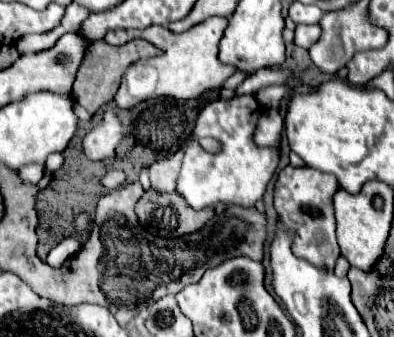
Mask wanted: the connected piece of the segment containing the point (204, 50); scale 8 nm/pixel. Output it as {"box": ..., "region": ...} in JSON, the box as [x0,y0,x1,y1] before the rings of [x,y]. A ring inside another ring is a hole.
{"box":[104,18,236,110],"region":[[[208,18],[196,26],[192,26],[184,34],[172,34],[164,26],[150,26],[144,30],[112,30],[104,36],[104,42],[110,46],[122,46],[130,42],[132,38],[144,38],[152,40],[156,48],[162,50],[156,58],[140,60],[128,68],[128,72],[122,78],[122,86],[114,98],[114,102],[128,110],[136,106],[138,102],[166,96],[174,100],[196,100],[206,90],[220,90],[224,82],[236,72],[232,66],[226,66],[218,62],[218,42],[228,26],[228,20],[224,18]]]}

